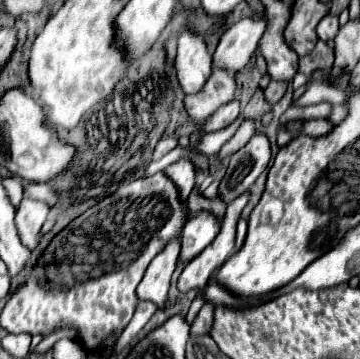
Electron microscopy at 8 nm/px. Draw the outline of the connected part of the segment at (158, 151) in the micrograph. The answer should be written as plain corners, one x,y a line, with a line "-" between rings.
163,137
163,139
159,139
159,143
155,145
155,151
153,151
153,161
157,161
157,159
161,159
165,153
169,153
173,147
177,147
177,139
173,139
173,137

